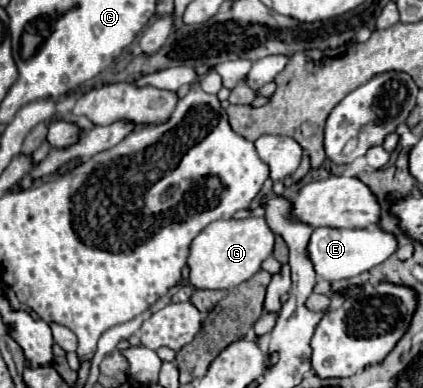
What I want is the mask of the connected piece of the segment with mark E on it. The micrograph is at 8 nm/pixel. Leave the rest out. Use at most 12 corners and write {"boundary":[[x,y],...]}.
{"boundary":[[317,227],[307,245],[317,277],[349,279],[397,249],[391,233]]}

